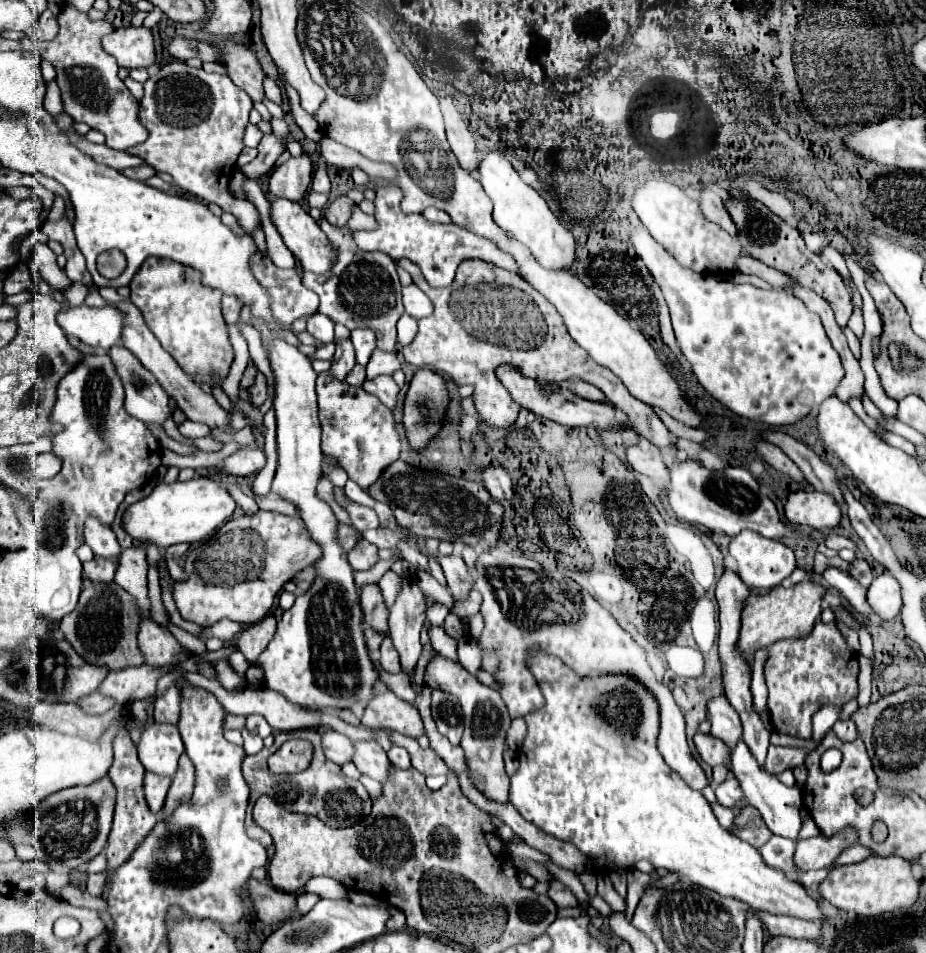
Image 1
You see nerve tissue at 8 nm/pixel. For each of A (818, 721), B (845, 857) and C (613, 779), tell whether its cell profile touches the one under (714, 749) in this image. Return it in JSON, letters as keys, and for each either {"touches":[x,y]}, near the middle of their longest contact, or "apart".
{"A":"apart","B":"apart","C":"apart"}

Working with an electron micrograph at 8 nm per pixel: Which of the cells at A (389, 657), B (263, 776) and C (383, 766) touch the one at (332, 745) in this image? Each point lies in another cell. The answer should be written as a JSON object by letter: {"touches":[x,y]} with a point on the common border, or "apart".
{"A":"apart","B":{"touches":[321,748]},"C":{"touches":[352,750]}}

